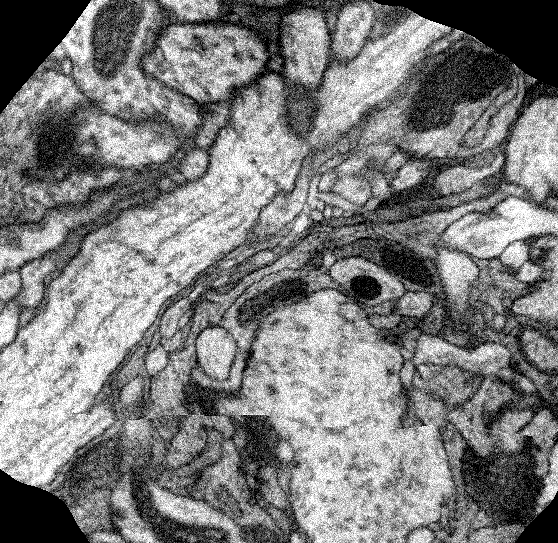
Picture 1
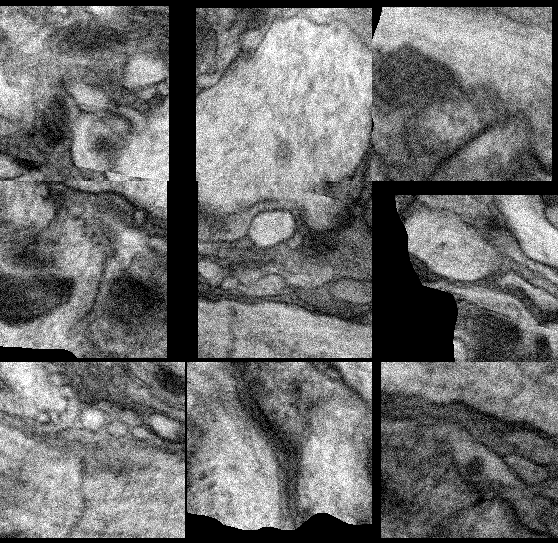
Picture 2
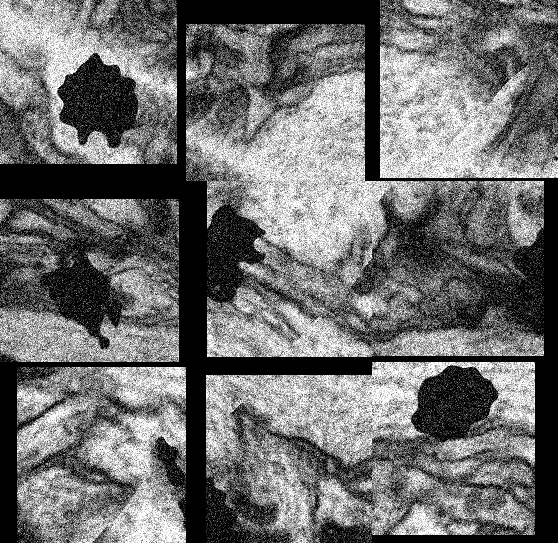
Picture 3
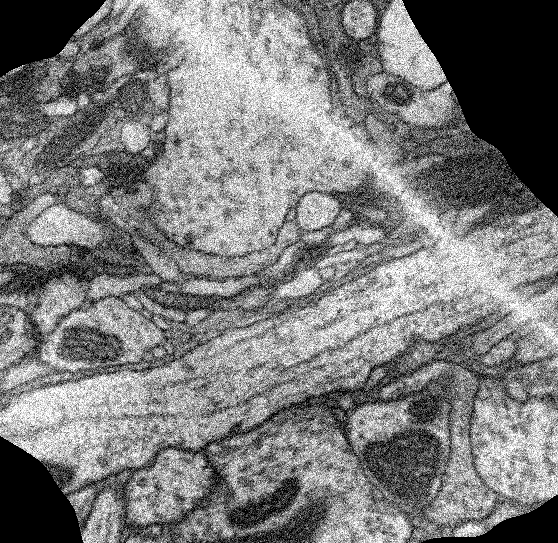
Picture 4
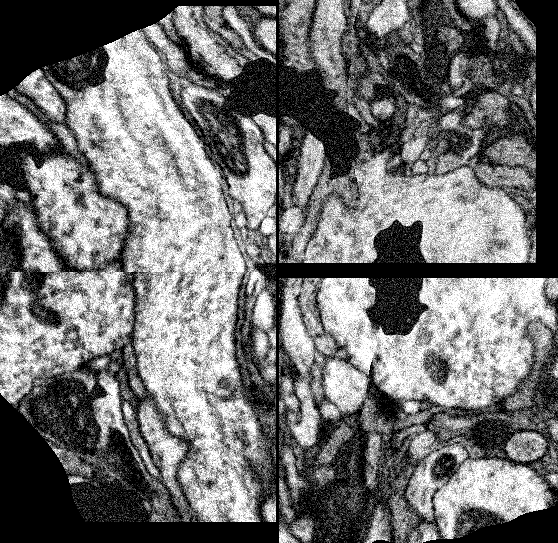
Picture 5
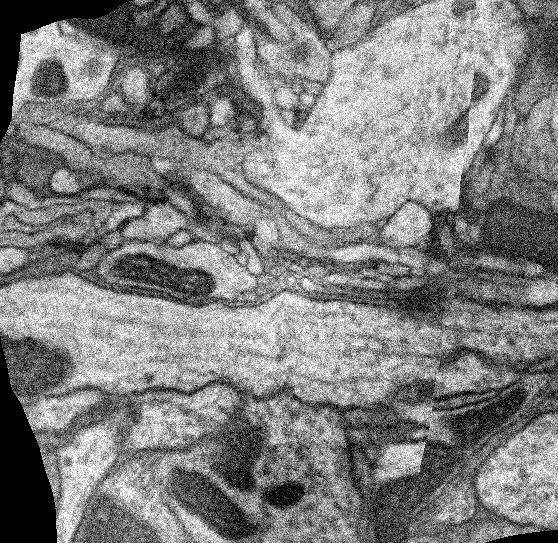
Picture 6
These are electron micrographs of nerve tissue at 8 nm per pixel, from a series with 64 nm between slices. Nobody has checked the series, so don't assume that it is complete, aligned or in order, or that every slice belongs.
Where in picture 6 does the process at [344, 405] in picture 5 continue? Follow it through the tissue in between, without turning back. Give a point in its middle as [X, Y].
[410, 226]

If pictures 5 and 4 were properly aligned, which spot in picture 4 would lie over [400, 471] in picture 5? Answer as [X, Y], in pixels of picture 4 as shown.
[410, 135]

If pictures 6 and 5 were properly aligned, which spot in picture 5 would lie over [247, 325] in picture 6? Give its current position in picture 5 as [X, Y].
[208, 220]

